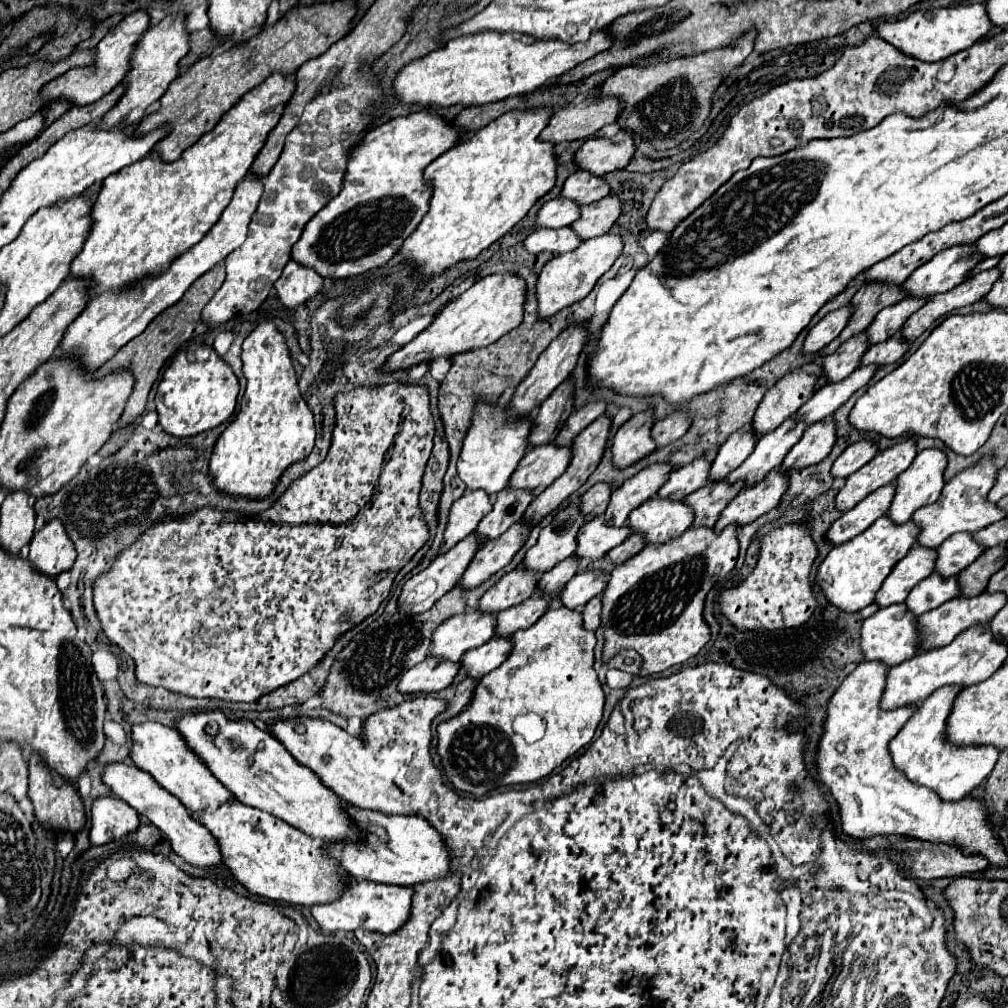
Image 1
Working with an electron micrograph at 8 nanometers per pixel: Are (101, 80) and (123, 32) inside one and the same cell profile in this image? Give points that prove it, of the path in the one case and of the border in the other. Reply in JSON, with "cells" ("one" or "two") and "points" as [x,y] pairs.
{"cells":"one","points":[[110,56]]}

